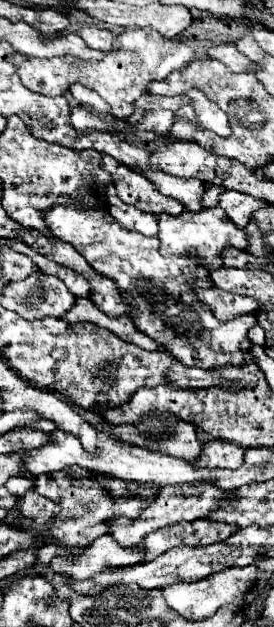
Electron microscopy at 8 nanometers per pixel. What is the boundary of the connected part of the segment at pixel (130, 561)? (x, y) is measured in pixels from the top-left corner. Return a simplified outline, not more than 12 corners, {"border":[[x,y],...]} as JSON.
{"border":[[109,534],[73,558],[53,558],[57,572],[87,580],[105,566],[133,566],[139,546],[119,546]]}

